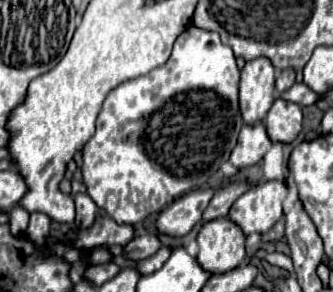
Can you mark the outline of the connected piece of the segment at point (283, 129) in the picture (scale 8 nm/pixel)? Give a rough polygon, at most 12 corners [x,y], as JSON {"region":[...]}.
{"region":[[277,99],[265,117],[273,143],[301,131],[301,107]]}

